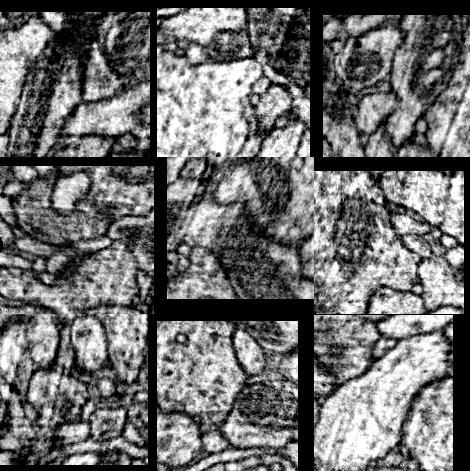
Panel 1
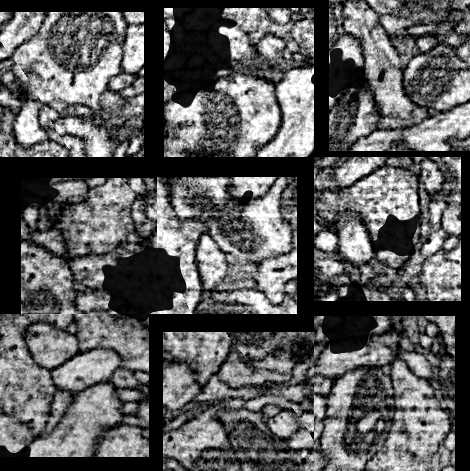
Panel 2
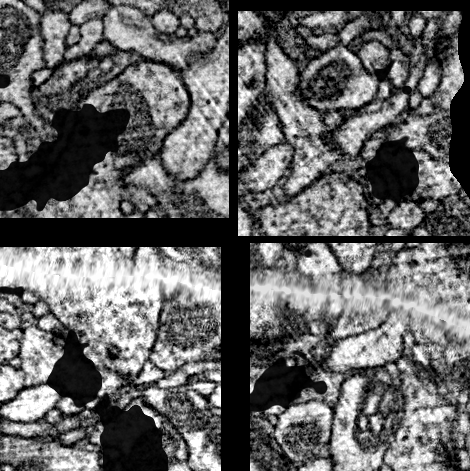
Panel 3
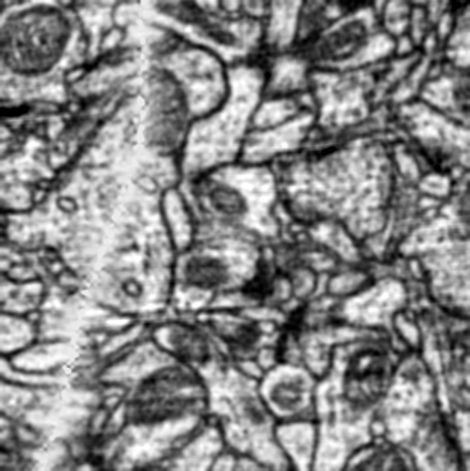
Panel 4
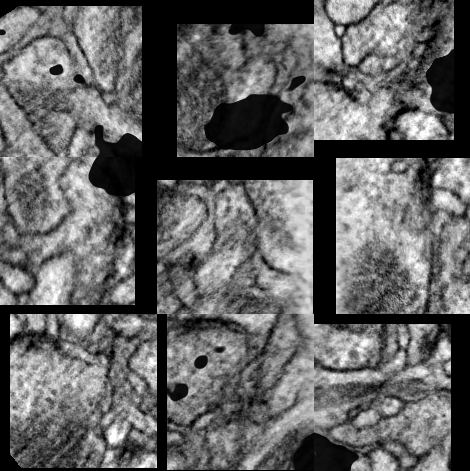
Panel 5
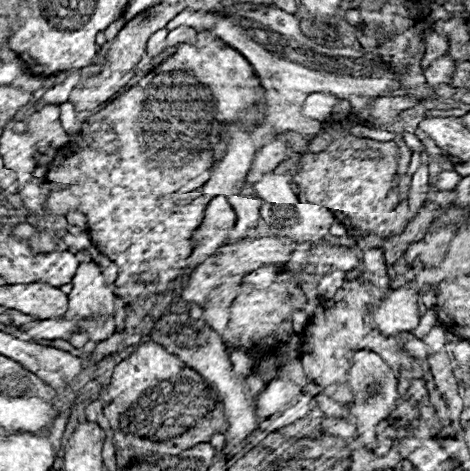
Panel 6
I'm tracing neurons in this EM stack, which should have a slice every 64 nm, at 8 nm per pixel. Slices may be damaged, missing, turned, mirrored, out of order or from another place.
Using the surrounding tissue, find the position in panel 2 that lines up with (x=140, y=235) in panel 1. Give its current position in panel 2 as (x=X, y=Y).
(x=86, y=128)

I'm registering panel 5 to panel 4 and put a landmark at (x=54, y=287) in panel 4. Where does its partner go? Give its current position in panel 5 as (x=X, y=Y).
(x=341, y=67)

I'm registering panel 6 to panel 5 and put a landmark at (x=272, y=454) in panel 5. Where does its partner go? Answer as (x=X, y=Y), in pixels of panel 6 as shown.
(x=361, y=76)

